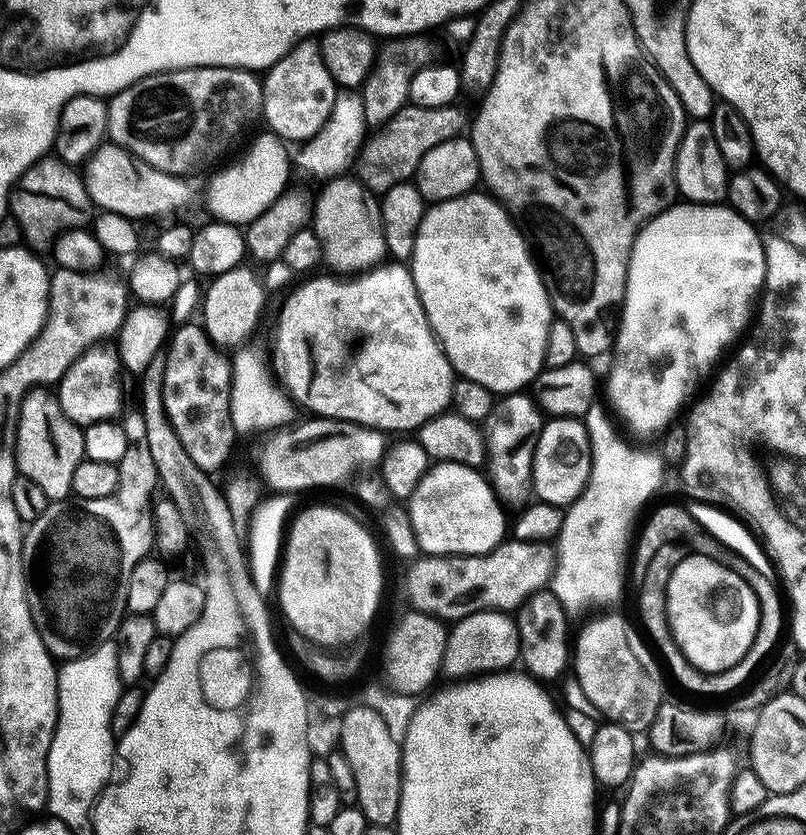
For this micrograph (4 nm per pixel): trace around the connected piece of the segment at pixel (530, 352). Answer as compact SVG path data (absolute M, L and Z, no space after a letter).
M473 190L466 193L465 196L433 203L425 211L422 222L418 226L418 234L414 238L410 271L414 278L414 286L418 290L418 298L422 302L422 310L426 310L426 318L430 322L432 333L436 335L436 341L440 343L446 358L452 363L453 373L457 377L470 382L479 382L481 386L489 388L493 394L507 394L527 389L532 381L540 375L544 368L546 334L550 330L554 319L552 303L548 297L546 286L540 277L540 269L536 266L534 253L528 241L524 239L524 235L520 233L519 228L517 228L516 223L513 222L506 209L491 195L480 190Z

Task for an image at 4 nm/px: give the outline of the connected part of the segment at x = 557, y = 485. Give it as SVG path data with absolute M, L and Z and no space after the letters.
M557 416L549 419L538 438L532 463L532 491L535 499L554 505L558 509L573 504L582 494L590 478L592 451L584 421L571 416Z

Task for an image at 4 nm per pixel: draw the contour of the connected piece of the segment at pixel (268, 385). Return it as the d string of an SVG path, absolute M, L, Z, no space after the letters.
M241 347L231 357L230 414L232 415L232 425L241 437L248 436L251 432L269 431L268 433L271 433L273 430L283 429L293 423L292 407L294 407L294 401L291 395L278 383L269 361L268 364L264 361L263 354L248 347Z

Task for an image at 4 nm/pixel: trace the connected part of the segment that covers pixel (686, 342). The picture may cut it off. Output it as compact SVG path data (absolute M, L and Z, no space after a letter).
M676 202L664 212L659 212L654 219L648 221L640 229L640 233L636 235L636 241L632 247L630 262L628 263L628 277L626 278L624 302L618 313L616 339L610 353L611 359L613 358L613 360L612 365L608 368L609 405L607 404L607 407L609 409L612 407L616 411L616 414L614 413L615 419L617 421L620 419L630 431L637 432L640 436L652 436L655 432L657 434L663 433L675 421L672 419L680 411L683 413L689 401L697 395L696 387L700 384L700 376L706 375L708 371L711 373L721 363L720 355L732 343L735 345L745 335L746 329L749 327L750 321L754 316L754 305L757 303L758 297L761 295L764 287L765 274L766 262L764 261L764 242L761 233L758 231L757 225L752 224L746 218L742 218L731 206L725 206L724 204Z

